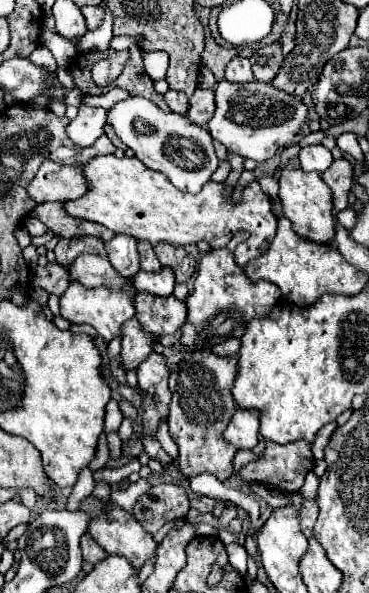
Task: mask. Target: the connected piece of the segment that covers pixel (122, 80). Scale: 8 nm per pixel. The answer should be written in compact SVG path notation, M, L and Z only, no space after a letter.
M131 46L129 48L129 62L123 70L123 74L113 82L113 86L127 90L131 96L143 96L149 98L151 102L155 102L163 112L169 112L169 106L165 104L165 100L161 98L161 94L155 92L153 88L153 80L145 74L143 70L143 58L141 58L141 48L139 46Z

